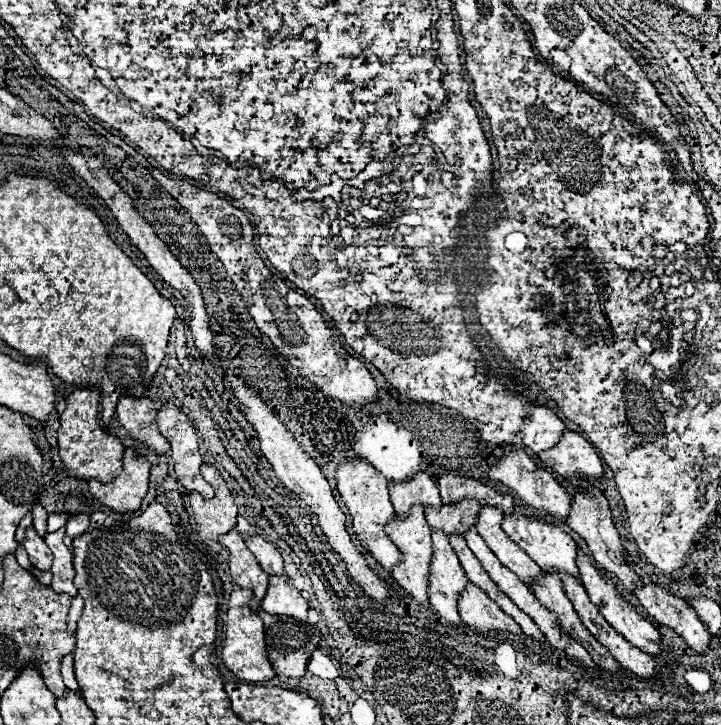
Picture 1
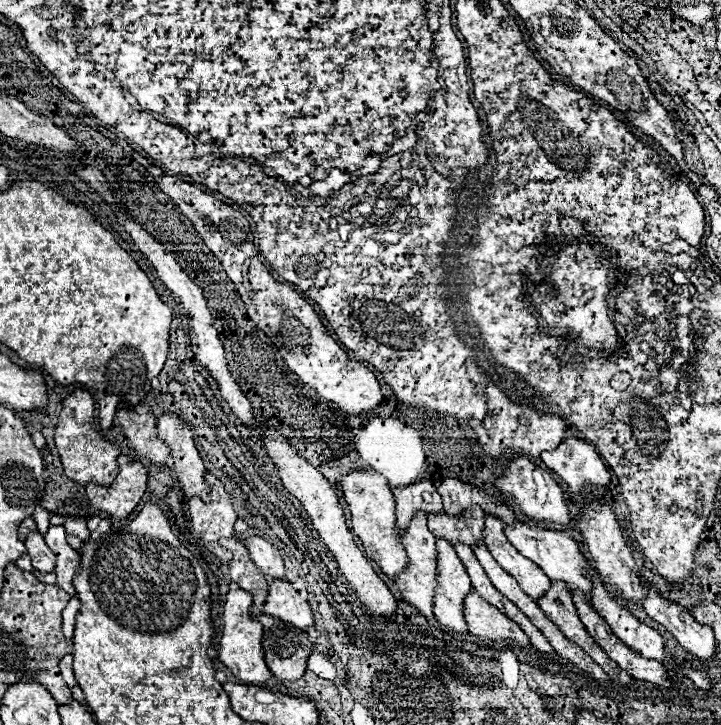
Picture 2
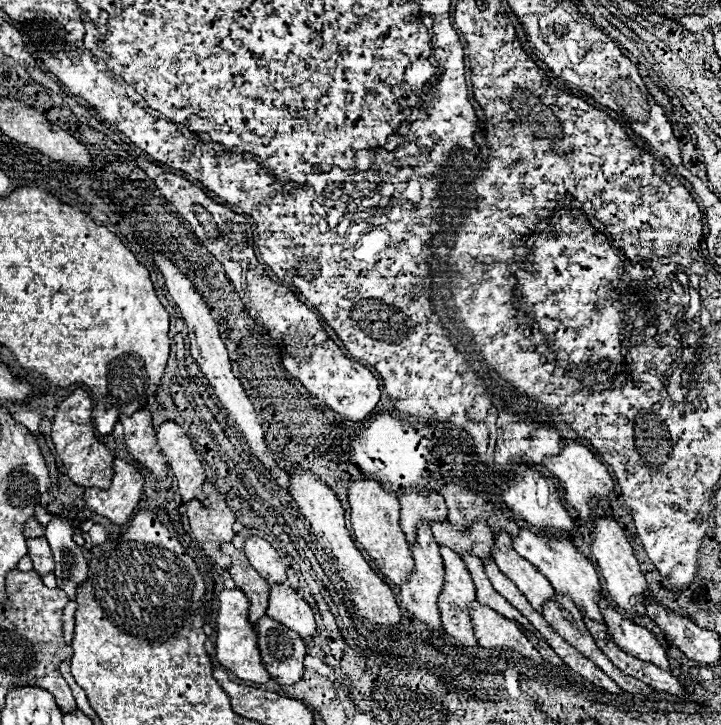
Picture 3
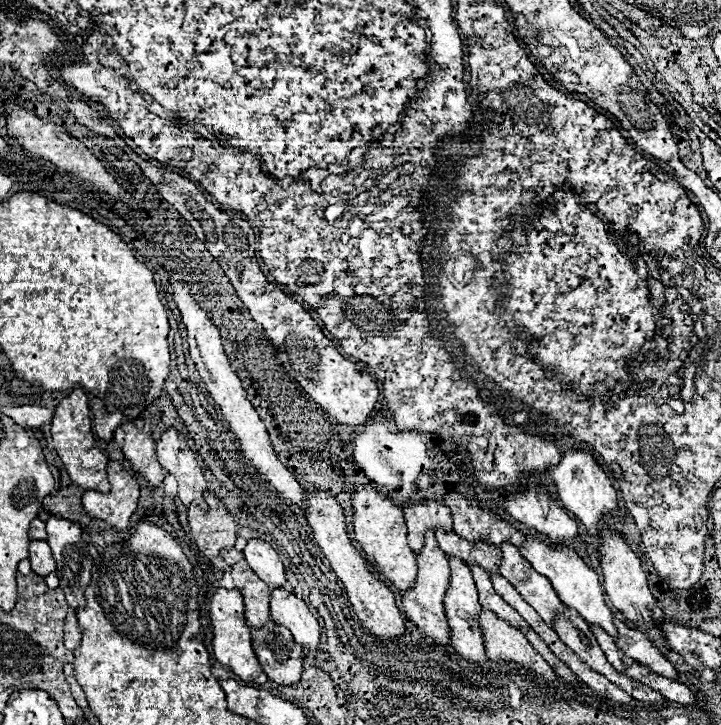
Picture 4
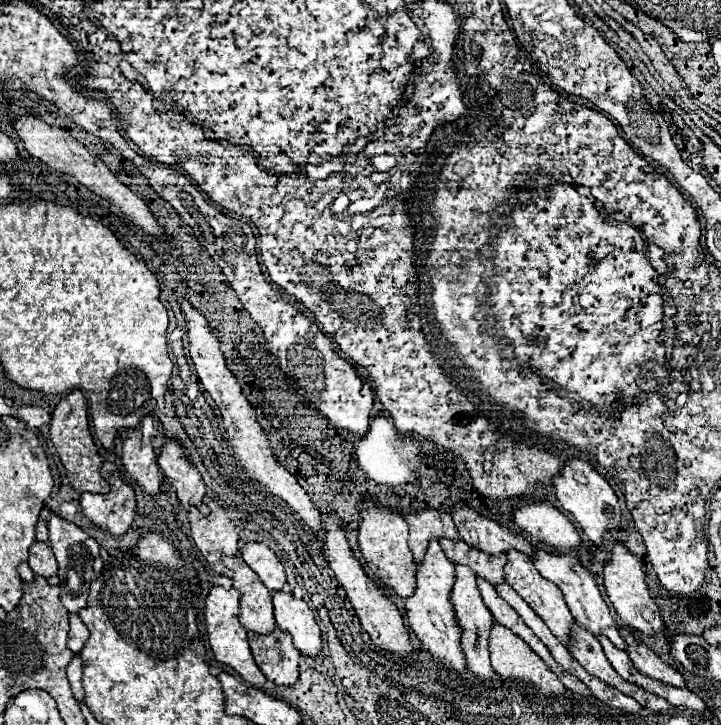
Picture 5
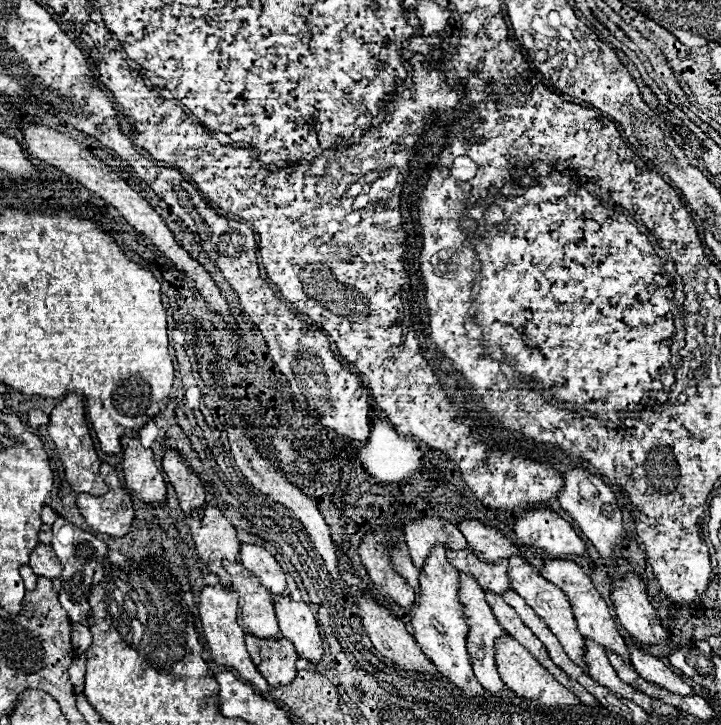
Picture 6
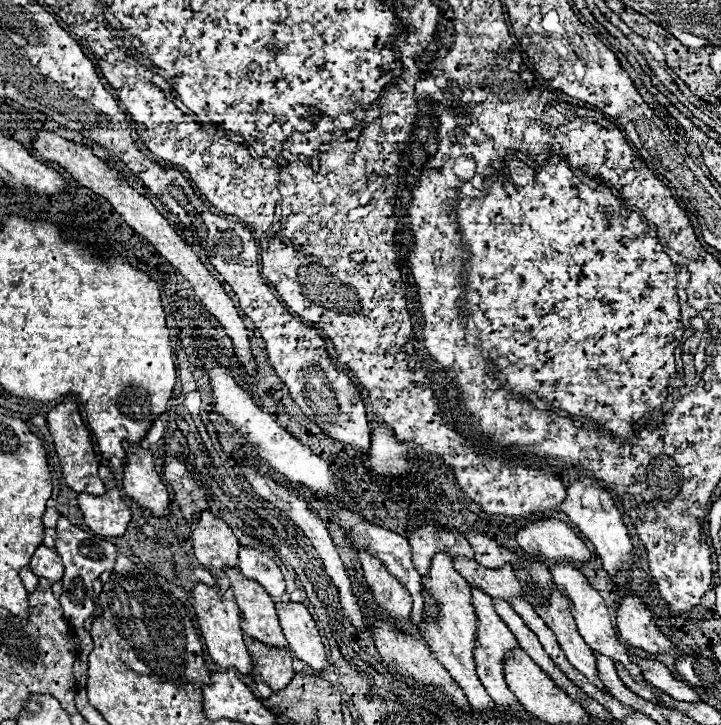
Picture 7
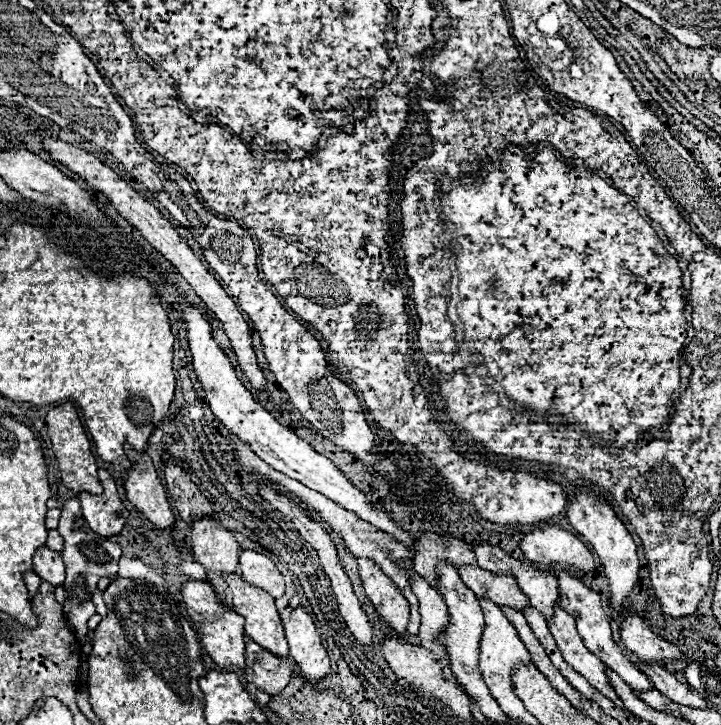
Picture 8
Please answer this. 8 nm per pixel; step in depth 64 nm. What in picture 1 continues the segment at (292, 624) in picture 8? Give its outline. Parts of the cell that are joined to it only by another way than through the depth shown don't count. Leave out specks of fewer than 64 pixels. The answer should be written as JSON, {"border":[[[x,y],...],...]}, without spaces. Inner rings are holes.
{"border":[[[270,576],[270,586],[260,606],[268,614],[282,614],[298,620],[306,620],[308,610],[308,602],[300,596],[300,590],[294,588],[292,578],[288,576]]]}

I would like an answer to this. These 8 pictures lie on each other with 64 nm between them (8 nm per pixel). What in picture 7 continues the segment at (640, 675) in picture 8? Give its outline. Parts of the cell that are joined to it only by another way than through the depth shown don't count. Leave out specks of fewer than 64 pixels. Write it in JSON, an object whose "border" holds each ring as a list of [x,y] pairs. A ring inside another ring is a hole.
{"border":[[[552,564],[552,566],[550,566],[550,574],[552,574],[554,586],[556,586],[558,590],[562,590],[562,594],[568,598],[570,610],[572,610],[572,614],[574,614],[574,618],[576,618],[576,624],[578,624],[578,632],[580,632],[580,636],[586,640],[586,644],[588,644],[592,650],[610,656],[614,662],[624,664],[624,668],[630,672],[630,676],[634,676],[636,682],[644,682],[640,668],[628,660],[628,650],[626,650],[626,646],[620,644],[618,638],[616,638],[614,624],[612,624],[610,614],[606,612],[604,600],[602,600],[600,594],[590,586],[590,582],[586,580],[586,576],[584,576],[578,568],[574,568],[572,564]]]}

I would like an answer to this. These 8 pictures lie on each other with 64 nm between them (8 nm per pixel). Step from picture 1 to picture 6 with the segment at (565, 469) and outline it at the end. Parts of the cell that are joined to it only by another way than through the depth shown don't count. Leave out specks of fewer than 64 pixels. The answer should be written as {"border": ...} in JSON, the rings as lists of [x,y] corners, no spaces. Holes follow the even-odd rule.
{"border":[[[572,468],[564,474],[564,486],[560,492],[560,504],[562,508],[574,518],[578,528],[586,534],[586,538],[596,546],[596,550],[602,554],[606,562],[612,562],[622,546],[622,512],[616,504],[616,496],[612,494],[610,486],[596,474],[590,474],[586,468]]]}

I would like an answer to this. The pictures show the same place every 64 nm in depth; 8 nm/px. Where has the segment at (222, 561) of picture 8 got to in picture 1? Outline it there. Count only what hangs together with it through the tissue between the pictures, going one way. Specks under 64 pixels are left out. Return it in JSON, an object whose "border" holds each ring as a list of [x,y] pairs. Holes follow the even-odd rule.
{"border":[[[202,464],[202,478],[212,484],[216,490],[214,498],[206,500],[198,492],[190,494],[190,506],[194,510],[194,520],[198,524],[198,534],[200,538],[212,548],[212,550],[222,550],[218,544],[218,538],[222,534],[228,534],[236,526],[236,504],[232,500],[232,494],[228,490],[228,484],[224,478],[218,474],[218,470],[212,464]]]}

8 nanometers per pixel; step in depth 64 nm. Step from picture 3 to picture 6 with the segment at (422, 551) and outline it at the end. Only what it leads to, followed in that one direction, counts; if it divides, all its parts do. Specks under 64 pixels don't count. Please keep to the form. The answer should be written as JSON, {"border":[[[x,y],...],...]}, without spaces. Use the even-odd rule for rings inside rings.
{"border":[[[434,546],[426,564],[420,572],[420,596],[412,602],[408,612],[410,624],[414,628],[414,638],[426,656],[438,666],[438,670],[450,678],[468,698],[476,698],[484,694],[484,688],[476,682],[472,674],[472,666],[466,652],[466,634],[468,624],[462,616],[462,604],[458,602],[458,570],[446,560],[444,546]]]}

